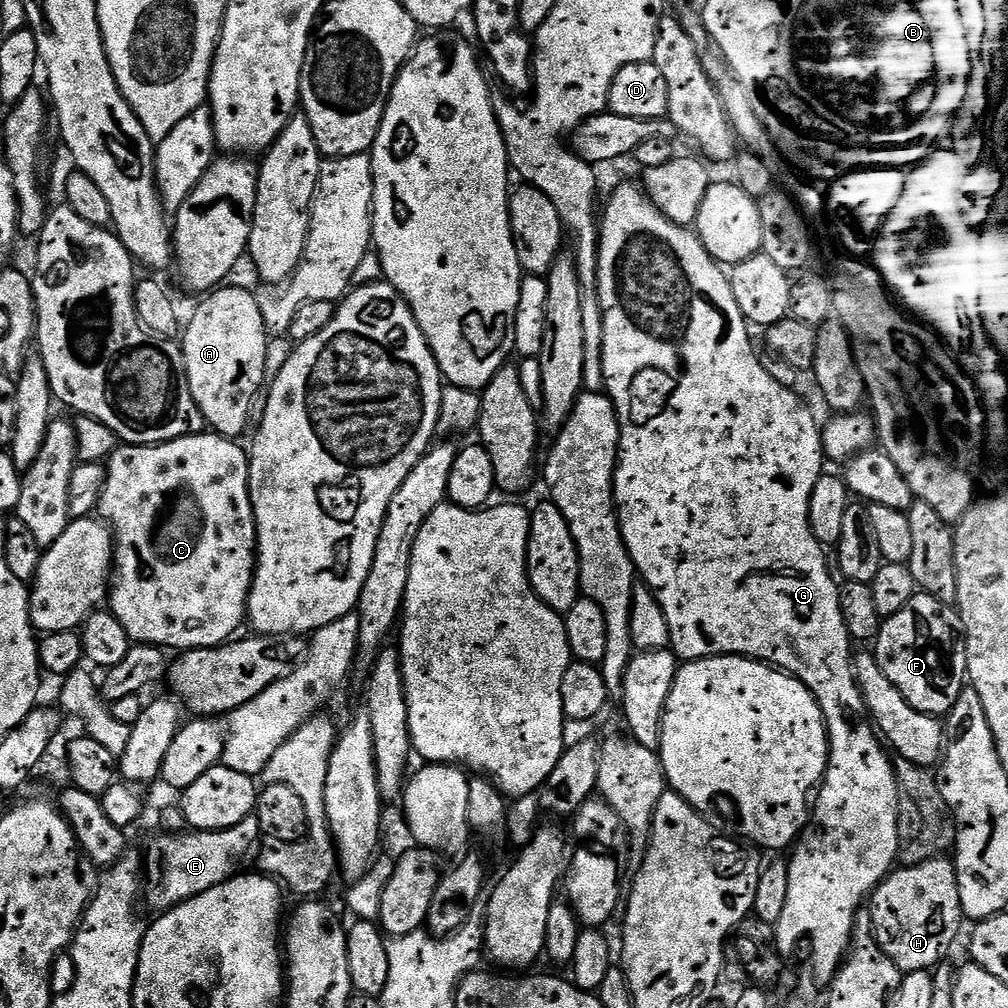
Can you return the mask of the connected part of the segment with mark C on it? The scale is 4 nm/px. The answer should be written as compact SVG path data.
M193 434L191 436L183 436L177 440L168 440L164 444L124 444L117 447L116 451L108 457L106 467L108 469L108 477L104 483L104 488L100 491L100 504L98 507L98 516L103 523L112 529L114 537L114 575L110 580L110 611L113 616L118 618L118 622L126 630L129 640L137 644L154 644L157 648L165 650L187 650L190 648L218 648L221 644L227 644L237 635L236 632L240 628L240 623L245 623L248 614L248 595L252 589L252 576L256 573L256 515L252 509L252 499L250 498L250 490L248 489L248 452L240 449L235 439L218 436L215 434Z

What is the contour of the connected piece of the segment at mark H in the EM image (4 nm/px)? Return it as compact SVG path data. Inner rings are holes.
M951 859L924 860L909 868L899 868L889 872L870 897L872 932L878 946L901 972L935 969L947 957L944 955L960 932L962 913L956 865Z

